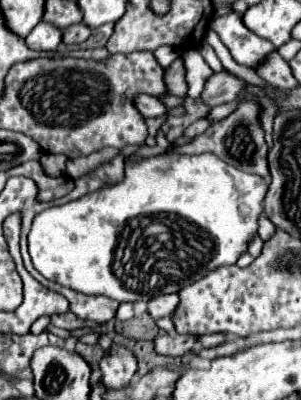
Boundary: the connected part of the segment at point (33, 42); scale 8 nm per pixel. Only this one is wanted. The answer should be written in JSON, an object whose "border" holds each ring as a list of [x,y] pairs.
{"border":[[[40,21],[26,37],[26,43],[30,49],[36,49],[36,51],[56,51],[58,45],[62,43],[62,31],[50,25],[48,21]]]}

